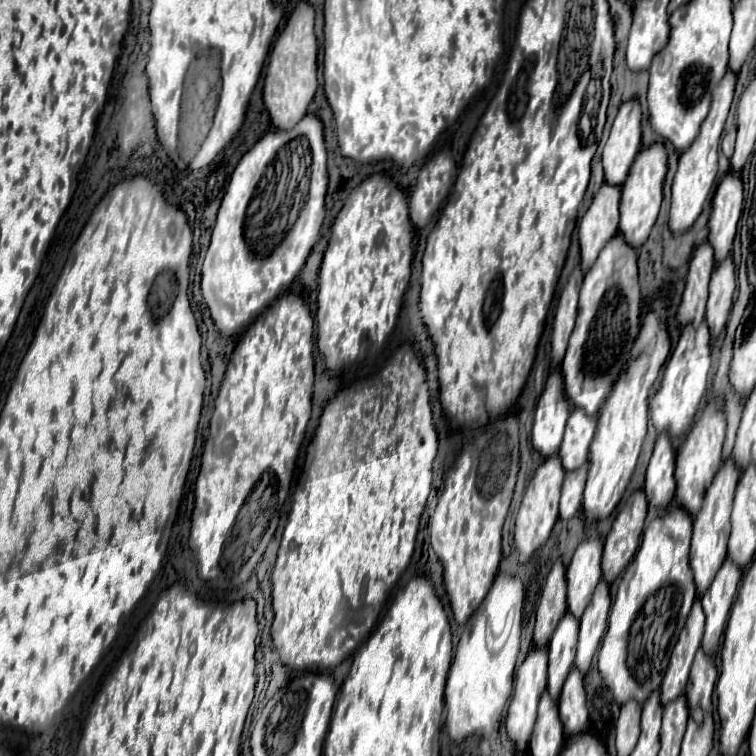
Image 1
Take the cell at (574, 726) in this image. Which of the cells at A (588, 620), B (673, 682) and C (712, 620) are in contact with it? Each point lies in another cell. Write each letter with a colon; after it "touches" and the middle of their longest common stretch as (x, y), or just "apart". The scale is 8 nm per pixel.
A: touches (578, 669)
B: apart
C: apart

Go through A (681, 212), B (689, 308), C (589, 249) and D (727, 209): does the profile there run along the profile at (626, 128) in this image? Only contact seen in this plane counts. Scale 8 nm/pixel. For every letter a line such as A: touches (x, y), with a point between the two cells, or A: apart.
A: apart
B: apart
C: touches (612, 184)
D: apart

